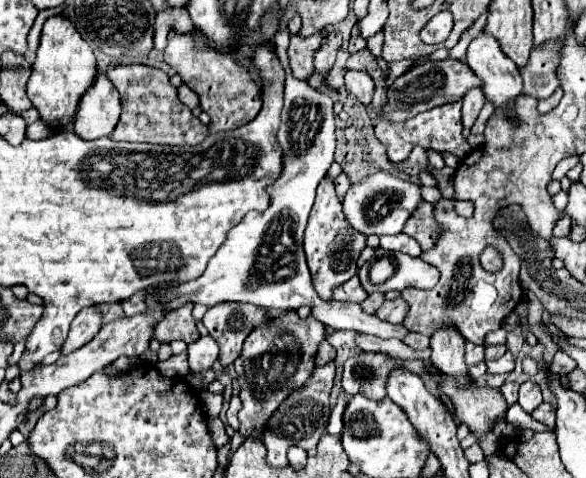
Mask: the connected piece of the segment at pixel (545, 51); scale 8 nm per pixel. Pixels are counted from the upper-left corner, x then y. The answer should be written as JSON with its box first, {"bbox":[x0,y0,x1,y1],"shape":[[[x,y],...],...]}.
{"bbox":[519,43,561,99],"shape":[[[541,43],[541,47],[533,47],[527,65],[519,67],[525,95],[545,99],[559,87],[557,55],[561,55],[561,43]]]}

